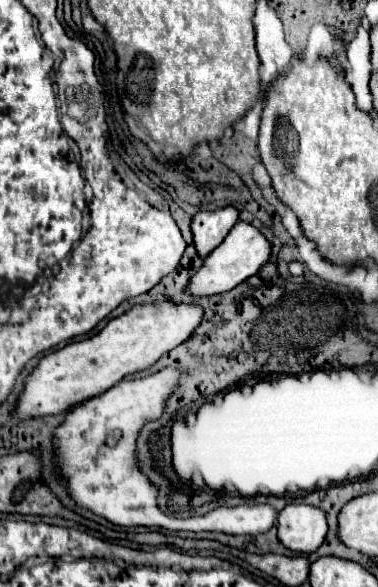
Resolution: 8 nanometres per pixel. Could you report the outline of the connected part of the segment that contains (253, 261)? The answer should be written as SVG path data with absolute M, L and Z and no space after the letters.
M238 222L224 238L224 242L208 254L202 268L188 280L184 292L190 296L212 296L228 292L240 282L244 282L248 276L256 274L262 268L262 264L268 262L268 258L270 258L270 242L254 226Z

